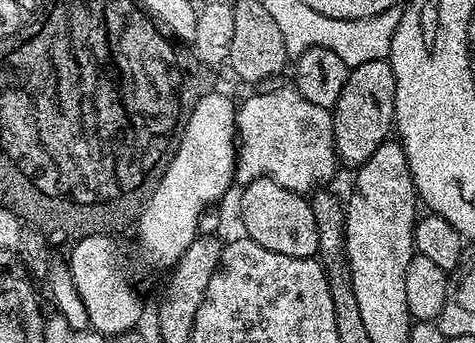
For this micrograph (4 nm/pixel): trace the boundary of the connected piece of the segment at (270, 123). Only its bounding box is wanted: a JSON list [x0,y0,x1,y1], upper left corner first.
[236,86,340,196]

